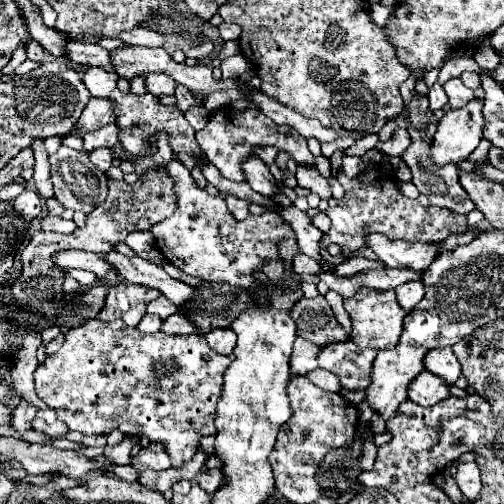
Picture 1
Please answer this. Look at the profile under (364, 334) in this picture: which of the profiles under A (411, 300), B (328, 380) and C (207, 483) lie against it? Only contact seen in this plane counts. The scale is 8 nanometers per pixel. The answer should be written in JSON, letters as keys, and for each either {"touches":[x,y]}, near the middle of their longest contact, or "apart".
{"A":{"touches":[398,302]},"B":"apart","C":"apart"}

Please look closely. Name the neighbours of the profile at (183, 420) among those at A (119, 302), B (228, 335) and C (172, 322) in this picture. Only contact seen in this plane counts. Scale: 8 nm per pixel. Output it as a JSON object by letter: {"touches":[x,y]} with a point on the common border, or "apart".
{"A":{"touches":[105,320]},"B":{"touches":[213,349]},"C":{"touches":[178,334]}}

